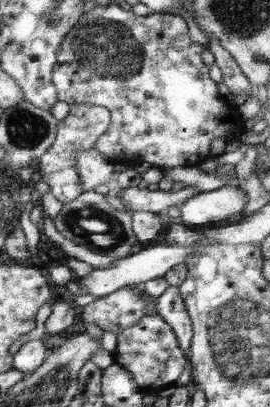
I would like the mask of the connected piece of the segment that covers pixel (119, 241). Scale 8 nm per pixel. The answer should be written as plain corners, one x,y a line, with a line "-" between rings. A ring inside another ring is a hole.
84,191
75,201
65,204
54,220
55,228
63,237
77,246
86,246
105,258
126,258
139,248
132,229
132,215
129,211
114,208
103,196
94,191

